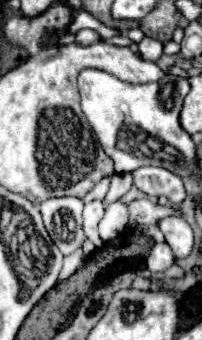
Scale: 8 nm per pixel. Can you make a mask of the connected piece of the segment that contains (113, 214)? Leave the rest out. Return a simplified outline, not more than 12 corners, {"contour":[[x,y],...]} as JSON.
{"contour":[[128,205],[106,207],[98,225],[102,239],[112,241],[128,225]]}

